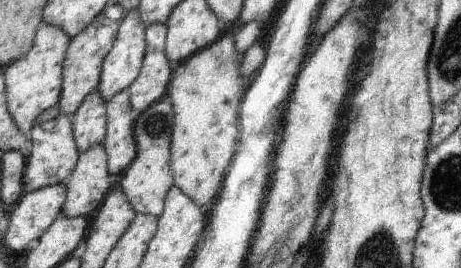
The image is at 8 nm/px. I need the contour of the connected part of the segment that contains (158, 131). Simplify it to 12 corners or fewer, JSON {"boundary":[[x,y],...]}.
{"boundary":[[174,109],[136,114],[136,160],[119,178],[136,214],[160,218],[175,187]]}

